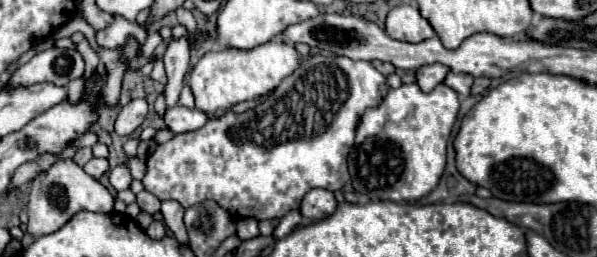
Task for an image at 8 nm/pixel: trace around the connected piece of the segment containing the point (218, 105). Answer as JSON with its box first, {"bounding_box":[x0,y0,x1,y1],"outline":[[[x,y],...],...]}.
{"bounding_box":[188,39,298,115],"outline":[[[272,39],[250,51],[222,49],[222,51],[210,51],[210,53],[202,55],[190,73],[188,85],[194,93],[196,109],[200,109],[208,115],[216,115],[216,113],[226,111],[226,107],[248,101],[256,95],[262,97],[262,95],[270,93],[296,67],[298,67],[298,53],[296,53],[294,45],[284,43],[280,39]]]}

